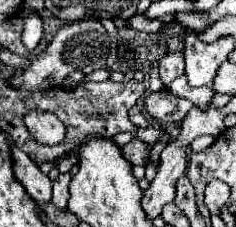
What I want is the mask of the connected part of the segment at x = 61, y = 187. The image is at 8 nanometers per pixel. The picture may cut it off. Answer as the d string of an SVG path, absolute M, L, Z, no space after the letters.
M59 174L57 180L53 182L53 198L51 198L51 202L53 202L59 210L67 210L69 180L71 180L71 174Z

